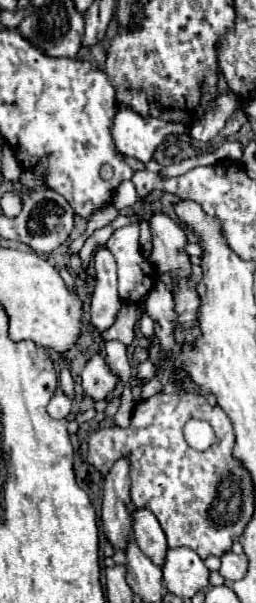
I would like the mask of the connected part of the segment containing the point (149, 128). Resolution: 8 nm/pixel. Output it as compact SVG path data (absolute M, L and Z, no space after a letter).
M120 106L120 112L114 118L112 138L116 148L130 158L140 162L150 162L156 148L170 136L184 134L186 128L182 124L164 122L160 118L142 118L130 108Z

